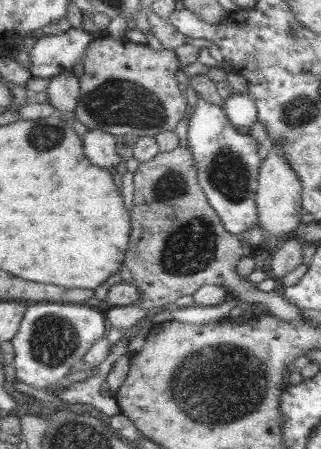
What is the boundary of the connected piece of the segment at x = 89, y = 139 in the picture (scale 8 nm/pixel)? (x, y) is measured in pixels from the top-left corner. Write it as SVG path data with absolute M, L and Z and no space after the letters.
M89 129L83 136L85 154L90 157L92 164L112 169L119 167L122 170L124 159L116 151L116 136L100 129Z

